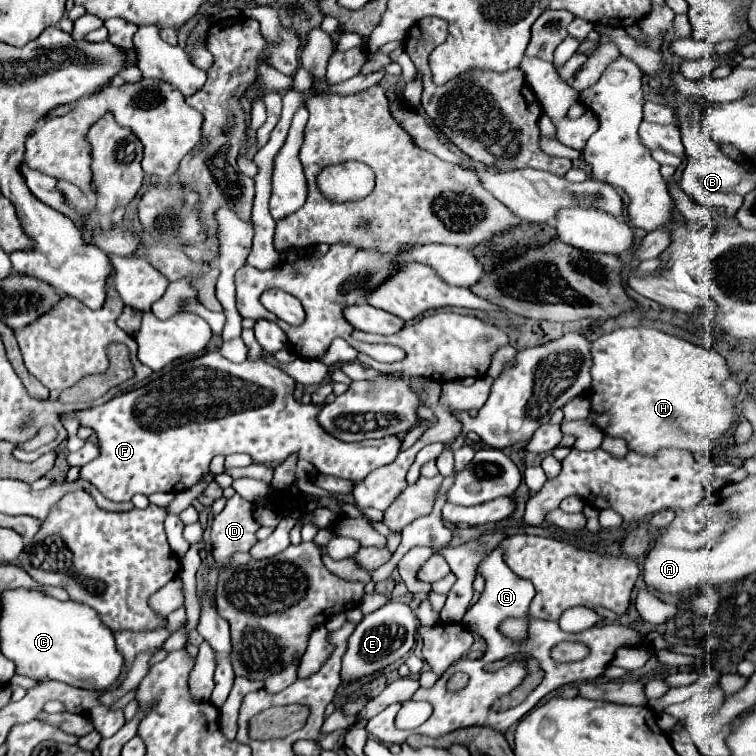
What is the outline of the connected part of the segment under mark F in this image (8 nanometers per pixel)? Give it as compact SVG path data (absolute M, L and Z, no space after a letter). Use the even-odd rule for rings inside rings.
M207 352L203 356L185 360L173 366L163 376L151 380L149 384L119 394L97 408L87 408L70 412L81 426L89 426L95 430L99 438L99 456L85 464L79 472L79 478L97 486L97 490L115 502L127 502L135 494L153 494L153 492L181 492L209 470L209 462L213 456L237 454L245 452L257 464L281 464L291 454L297 454L299 460L307 460L315 466L319 474L351 480L353 486L365 480L365 476L385 464L391 464L401 450L401 440L395 435L381 439L368 439L361 442L341 442L323 432L319 422L315 420L321 412L323 404L299 404L293 398L293 380L281 372L279 368L257 360L245 360L241 364L227 362L221 352ZM265 388L271 388L271 400L265 404Z

